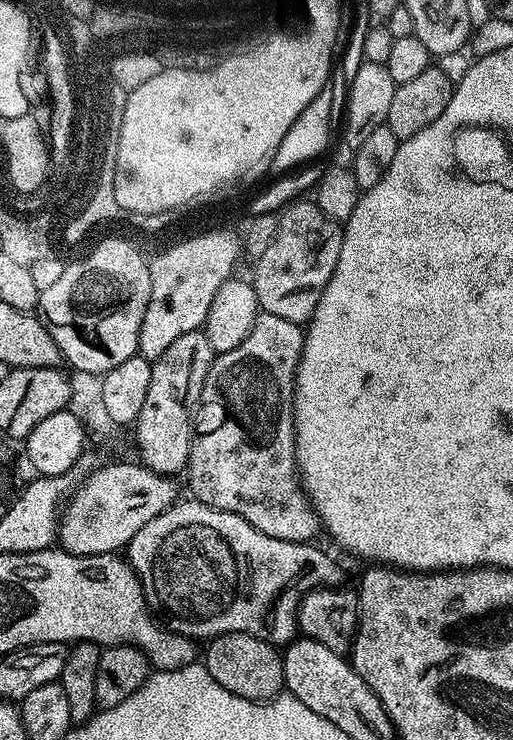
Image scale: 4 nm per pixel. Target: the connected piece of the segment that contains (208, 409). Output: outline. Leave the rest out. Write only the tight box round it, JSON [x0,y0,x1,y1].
[186,311,322,544]

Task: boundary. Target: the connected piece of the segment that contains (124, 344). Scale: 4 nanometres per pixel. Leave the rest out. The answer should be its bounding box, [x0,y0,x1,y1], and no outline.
[38,240,151,374]

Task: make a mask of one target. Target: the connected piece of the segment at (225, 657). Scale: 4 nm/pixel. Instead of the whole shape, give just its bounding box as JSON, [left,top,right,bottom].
[202,632,285,702]

